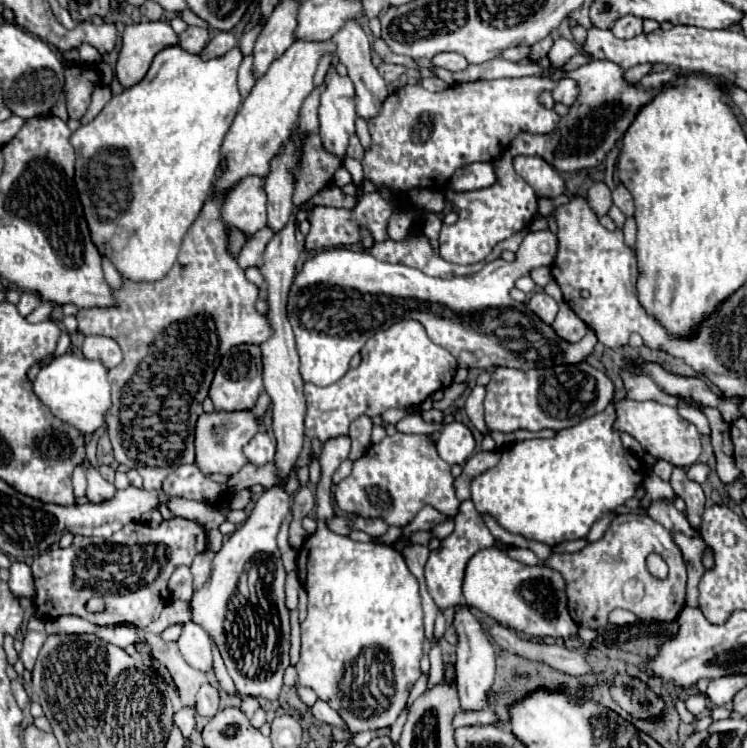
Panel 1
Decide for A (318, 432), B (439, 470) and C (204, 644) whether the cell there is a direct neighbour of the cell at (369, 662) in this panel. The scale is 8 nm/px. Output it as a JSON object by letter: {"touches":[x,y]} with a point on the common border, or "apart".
{"A":{"touches":[335,436]},"B":{"touches":[333,499]},"C":"apart"}

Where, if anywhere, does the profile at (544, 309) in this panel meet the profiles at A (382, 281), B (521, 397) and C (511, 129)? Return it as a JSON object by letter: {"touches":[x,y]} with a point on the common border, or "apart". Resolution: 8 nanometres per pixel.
{"A":{"touches":[536,315]},"B":"apart","C":"apart"}

